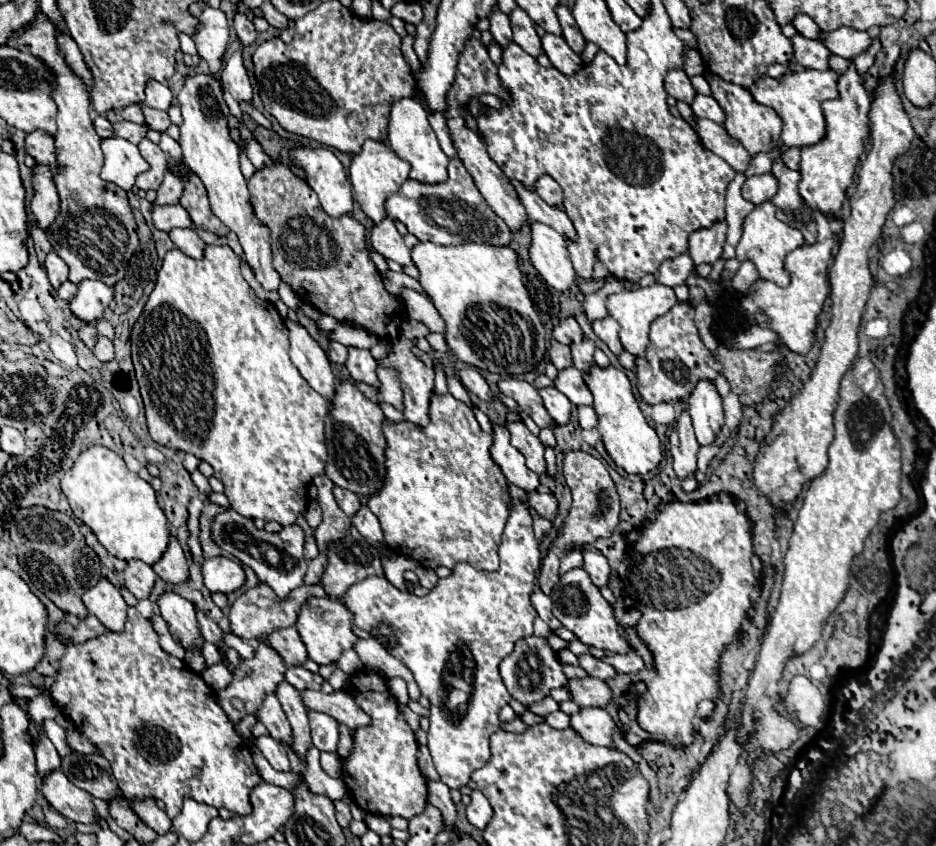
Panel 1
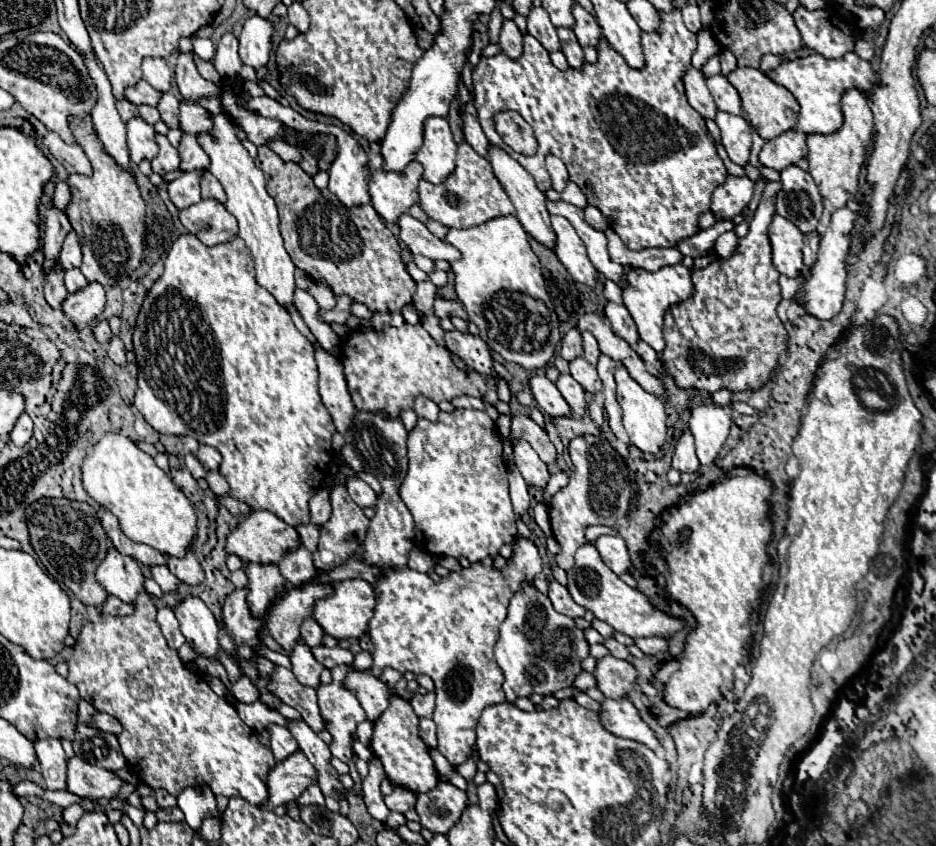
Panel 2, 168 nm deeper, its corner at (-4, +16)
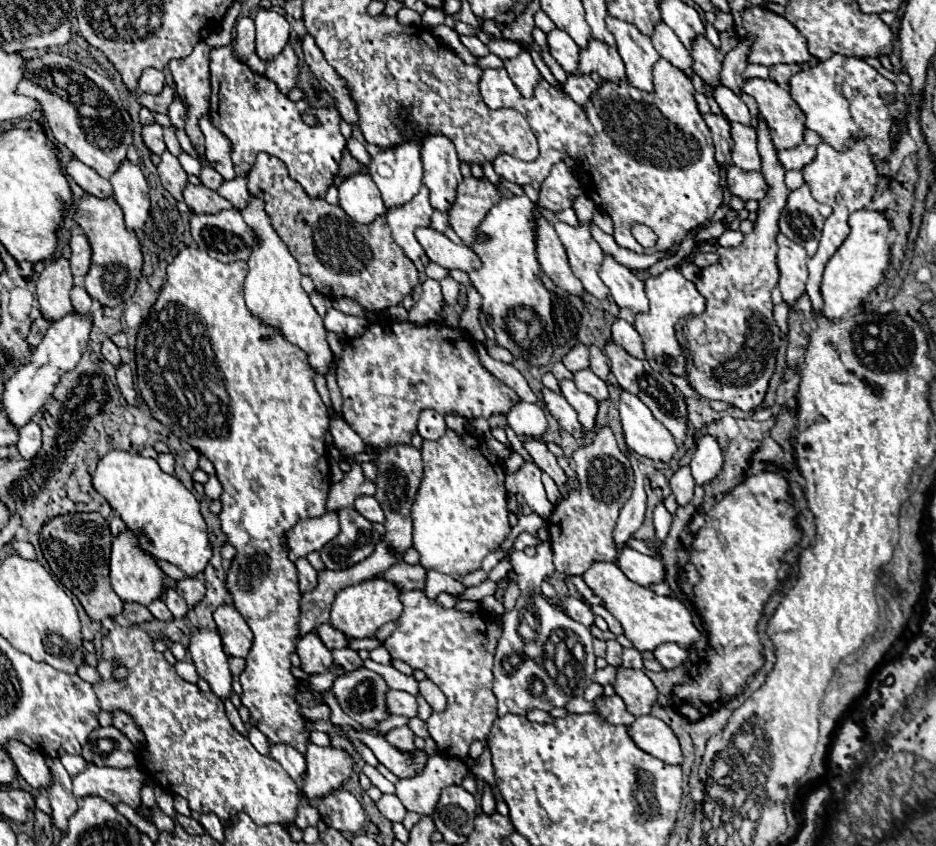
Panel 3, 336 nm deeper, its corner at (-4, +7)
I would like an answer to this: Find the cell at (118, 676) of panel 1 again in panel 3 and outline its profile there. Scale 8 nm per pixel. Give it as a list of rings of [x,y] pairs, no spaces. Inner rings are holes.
[[[116,627],[104,635],[102,657],[98,661],[98,673],[102,675],[102,683],[94,685],[96,695],[100,699],[100,707],[106,711],[126,711],[130,713],[140,729],[146,735],[146,743],[142,749],[148,765],[144,767],[146,777],[154,779],[156,785],[164,787],[170,793],[178,793],[188,799],[190,809],[198,813],[214,813],[224,825],[228,825],[236,813],[244,811],[252,817],[256,825],[290,825],[296,819],[296,809],[302,801],[300,789],[292,777],[282,769],[280,763],[270,759],[268,755],[260,755],[254,745],[242,737],[228,721],[224,703],[214,693],[202,693],[194,683],[184,681],[176,669],[164,659],[162,653],[154,651],[152,637],[140,627]],[[114,661],[120,661],[128,667],[128,677],[122,681],[114,681],[112,669]]]

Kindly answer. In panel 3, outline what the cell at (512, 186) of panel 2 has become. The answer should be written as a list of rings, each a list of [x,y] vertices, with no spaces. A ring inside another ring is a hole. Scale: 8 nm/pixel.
[[[536,217],[536,251],[542,271],[554,281],[556,287],[582,297],[584,287],[572,273],[564,245],[560,243],[554,227],[544,217]]]

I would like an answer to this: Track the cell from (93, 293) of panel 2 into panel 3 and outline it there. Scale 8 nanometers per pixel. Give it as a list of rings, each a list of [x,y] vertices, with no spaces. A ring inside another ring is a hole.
[[[68,313],[60,321],[54,321],[48,333],[44,335],[42,343],[32,351],[30,359],[24,365],[20,365],[20,369],[6,381],[2,409],[6,411],[14,427],[18,429],[24,427],[32,419],[32,415],[36,415],[40,407],[48,401],[54,387],[60,383],[60,377],[76,367],[76,363],[82,357],[82,351],[86,349],[90,327],[92,327],[90,317],[84,317],[78,313]]]

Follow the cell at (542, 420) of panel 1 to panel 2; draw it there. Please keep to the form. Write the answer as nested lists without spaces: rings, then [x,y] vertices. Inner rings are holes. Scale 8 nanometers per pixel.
[[[534,374],[530,378],[530,388],[532,388],[532,394],[534,394],[540,410],[550,414],[552,418],[570,416],[570,406],[566,404],[566,400],[558,392],[558,388],[544,374]]]

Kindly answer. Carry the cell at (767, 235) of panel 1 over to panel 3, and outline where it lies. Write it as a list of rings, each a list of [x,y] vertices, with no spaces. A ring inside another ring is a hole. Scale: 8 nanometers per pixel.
[[[778,233],[778,269],[780,269],[780,291],[782,299],[788,307],[796,303],[798,297],[804,295],[804,285],[808,279],[806,269],[806,251],[802,245],[790,241],[782,233]]]

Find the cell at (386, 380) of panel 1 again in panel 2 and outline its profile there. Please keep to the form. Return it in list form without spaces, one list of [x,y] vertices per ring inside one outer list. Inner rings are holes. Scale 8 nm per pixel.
[[[402,324],[400,328],[384,328],[382,332],[354,330],[344,342],[342,366],[354,406],[358,410],[384,410],[394,418],[398,418],[402,408],[412,408],[418,394],[428,396],[436,404],[460,394],[476,398],[484,398],[486,394],[484,378],[476,372],[460,372],[450,352],[438,346],[420,324]]]

